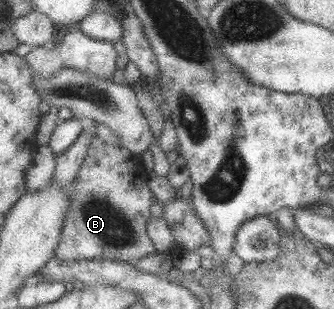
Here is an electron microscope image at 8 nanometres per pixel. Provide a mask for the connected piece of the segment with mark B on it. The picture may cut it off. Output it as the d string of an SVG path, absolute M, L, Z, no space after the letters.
M99 136L93 137L89 154L83 162L73 188L73 206L65 220L64 233L57 248L56 259L84 261L109 259L134 262L157 253L155 243L147 233L151 207L157 203L149 187L145 165L139 155L125 146L107 144Z

